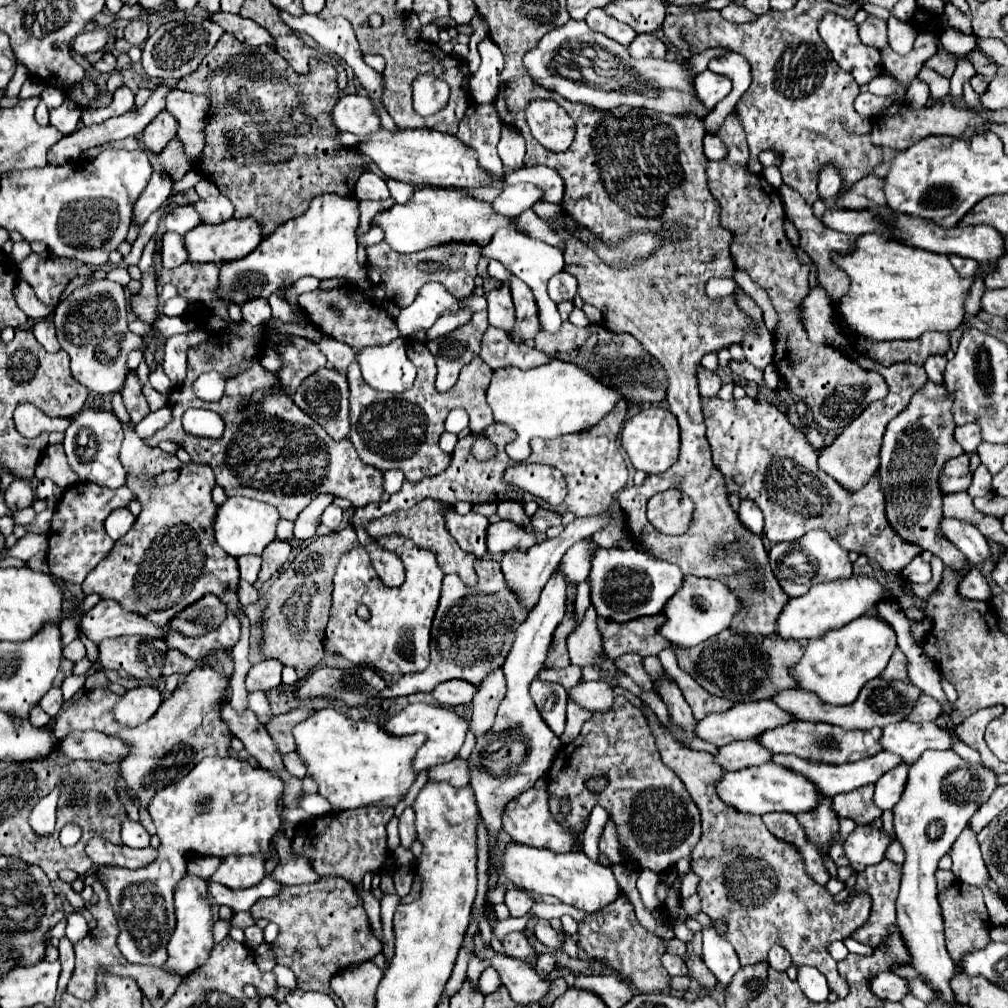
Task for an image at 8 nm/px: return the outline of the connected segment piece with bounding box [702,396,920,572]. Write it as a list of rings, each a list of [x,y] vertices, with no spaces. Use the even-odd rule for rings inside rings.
[[[748,396],[730,402],[724,402],[720,398],[702,398],[702,410],[714,464],[724,474],[728,492],[736,490],[740,498],[750,498],[758,504],[758,508],[764,512],[762,534],[772,544],[788,540],[792,542],[808,534],[808,530],[826,530],[844,550],[874,558],[886,572],[902,572],[912,562],[912,558],[920,554],[920,548],[904,542],[896,532],[892,532],[884,514],[884,494],[880,490],[880,480],[874,478],[858,492],[846,492],[838,482],[832,482],[832,478],[818,468],[818,450],[808,442],[806,432],[794,426],[790,418],[776,406]]]

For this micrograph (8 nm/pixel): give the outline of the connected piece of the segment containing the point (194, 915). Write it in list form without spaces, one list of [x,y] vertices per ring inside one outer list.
[[[186,874],[180,880],[180,884],[176,888],[176,918],[178,918],[178,924],[168,942],[168,962],[164,968],[178,972],[182,976],[188,976],[190,972],[194,972],[208,960],[210,950],[214,946],[214,942],[212,942],[212,910],[210,910],[210,902],[206,896],[206,882],[202,878]]]

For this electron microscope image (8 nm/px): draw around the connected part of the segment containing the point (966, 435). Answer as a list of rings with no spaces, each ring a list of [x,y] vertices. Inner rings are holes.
[[[974,423],[958,426],[958,428],[954,430],[954,438],[956,438],[956,442],[964,448],[964,452],[968,452],[968,454],[970,454],[970,448],[976,448],[982,441],[980,428]]]

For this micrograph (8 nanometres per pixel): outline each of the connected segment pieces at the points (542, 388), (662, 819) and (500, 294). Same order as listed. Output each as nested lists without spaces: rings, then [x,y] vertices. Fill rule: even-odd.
[[[552,360],[544,366],[536,366],[530,370],[520,368],[500,368],[494,370],[492,382],[486,390],[488,406],[492,408],[494,422],[506,424],[516,432],[517,438],[509,443],[505,450],[516,462],[522,462],[531,453],[530,438],[558,438],[570,432],[580,432],[594,426],[602,416],[606,416],[614,404],[620,400],[620,394],[596,378],[592,378],[586,370],[562,360]]]
[[[624,696],[616,698],[610,712],[594,714],[584,724],[580,736],[562,746],[552,760],[546,782],[550,810],[554,810],[564,796],[572,802],[572,812],[568,816],[560,816],[558,812],[552,812],[552,816],[570,834],[574,834],[572,850],[576,852],[580,850],[578,838],[582,834],[584,820],[596,804],[600,804],[614,822],[618,840],[624,852],[628,852],[628,862],[640,864],[640,868],[650,868],[658,874],[668,872],[680,858],[688,858],[700,840],[700,812],[696,804],[686,792],[682,780],[662,764],[646,718]],[[592,774],[608,776],[608,786],[604,792],[594,794],[586,790],[584,780]]]
[[[504,284],[496,290],[492,290],[488,296],[488,322],[490,326],[512,330],[512,326],[516,324],[516,314],[514,314],[514,304],[512,304],[512,296],[510,296],[510,288]]]

